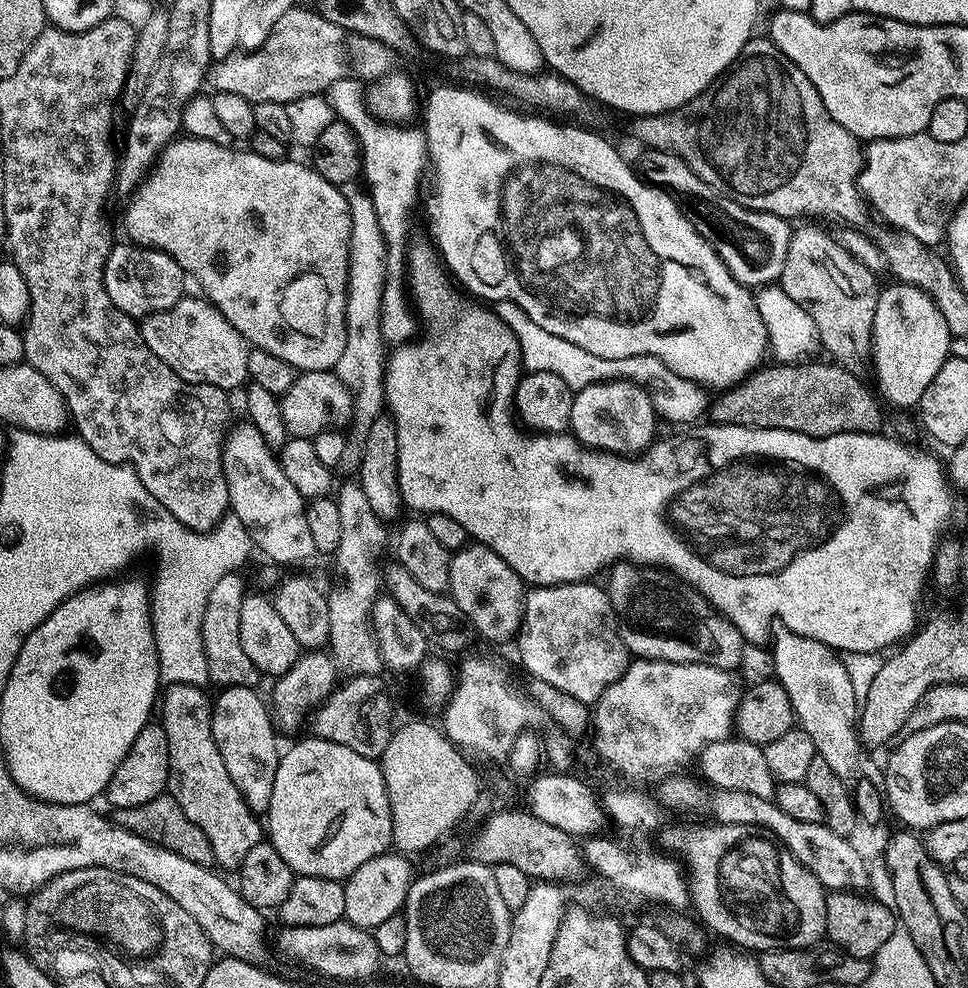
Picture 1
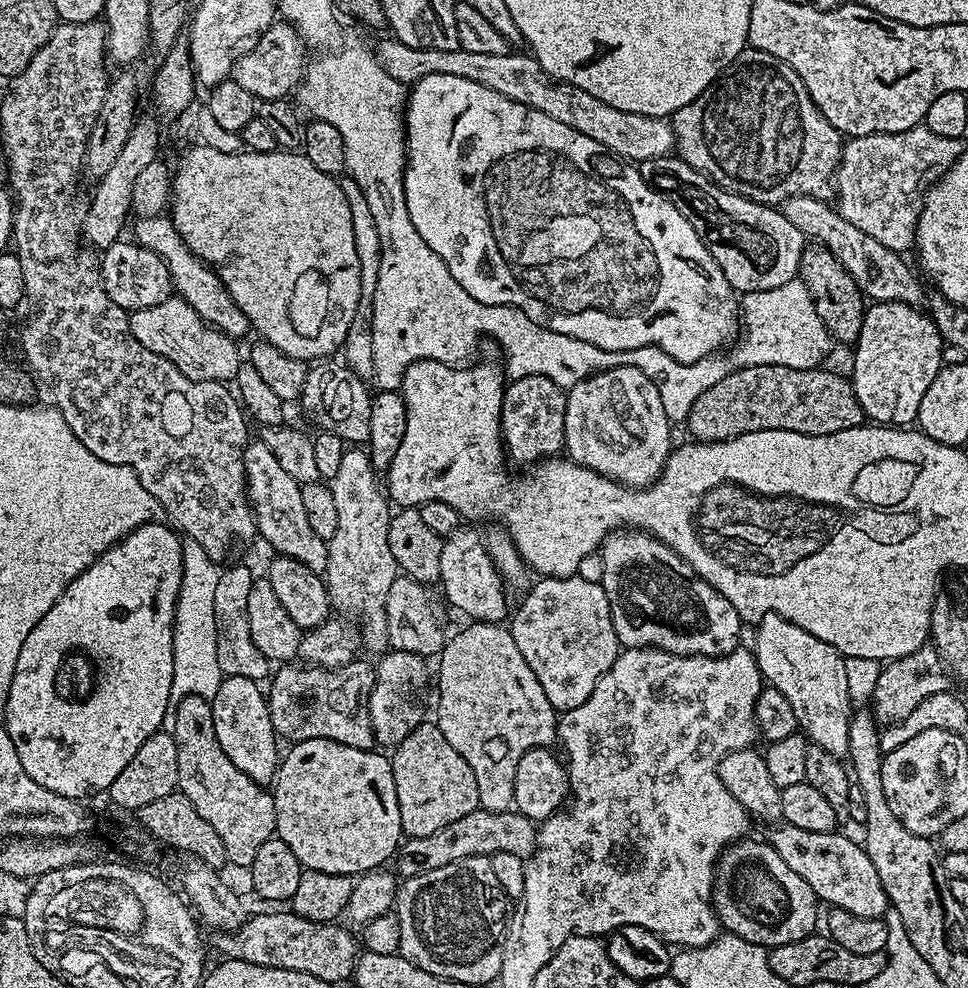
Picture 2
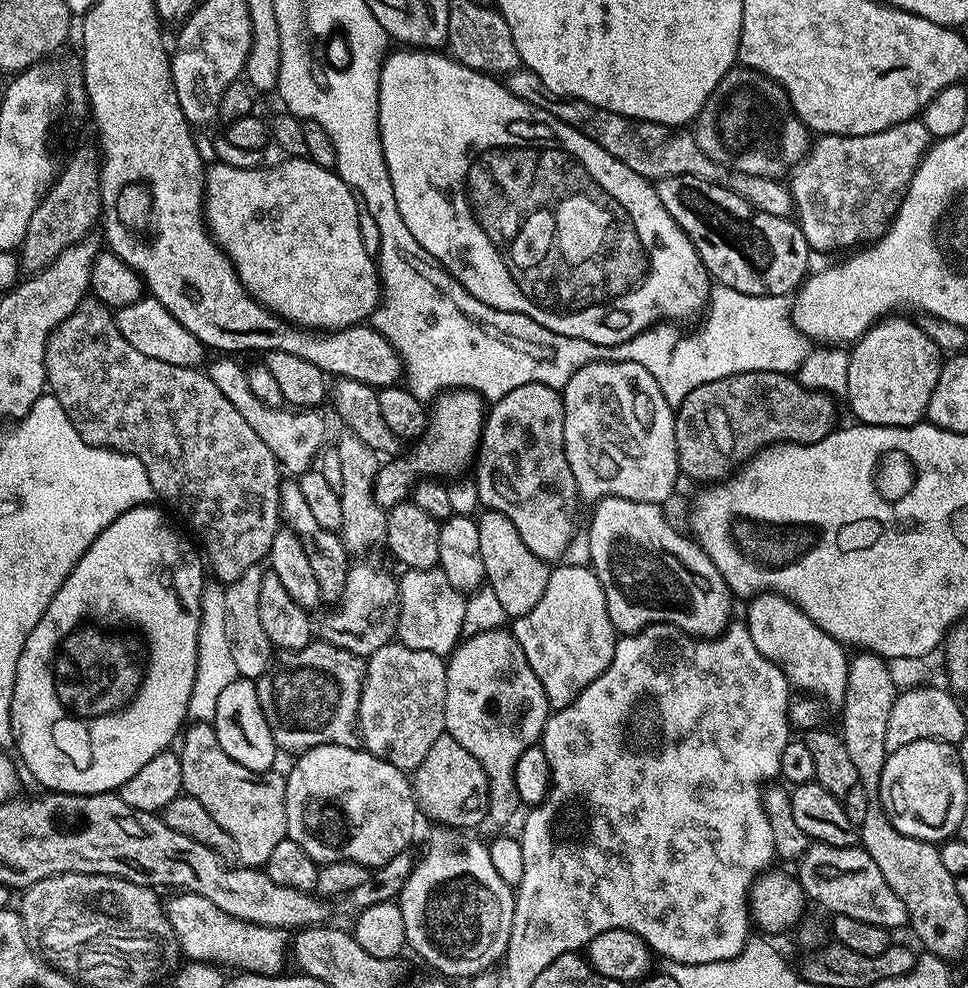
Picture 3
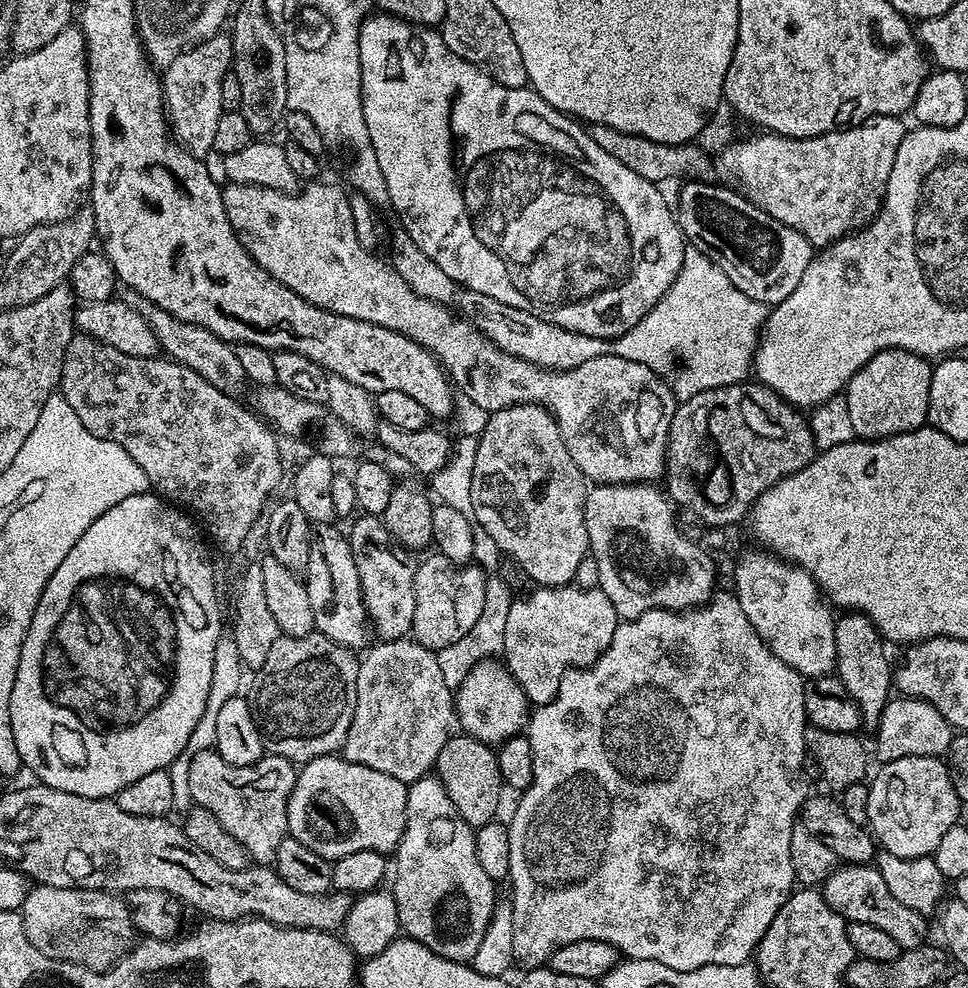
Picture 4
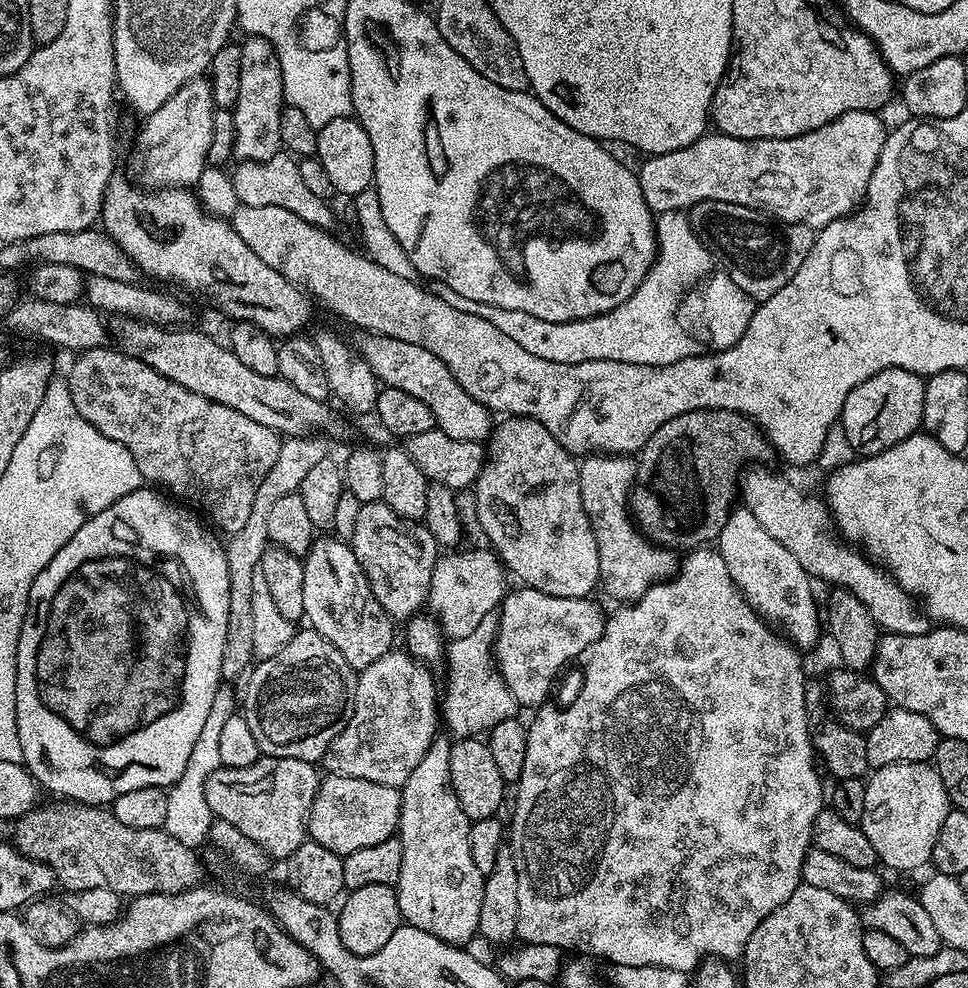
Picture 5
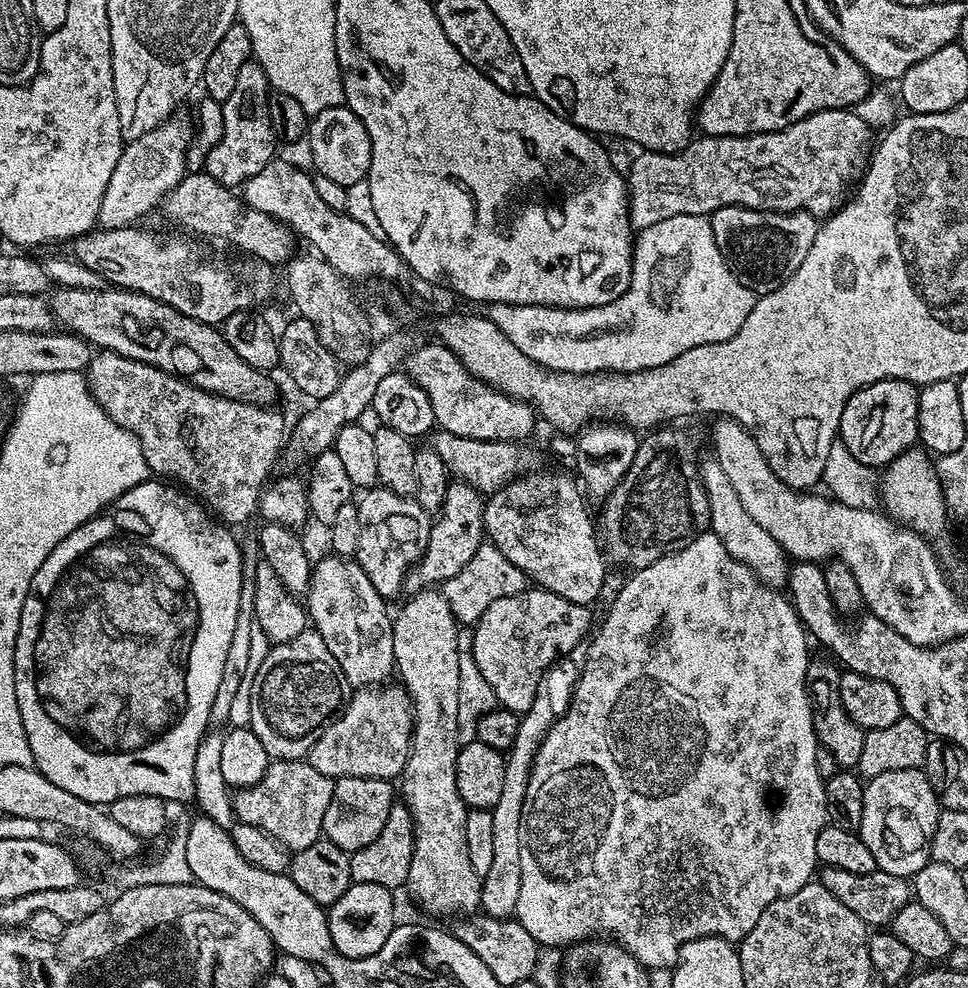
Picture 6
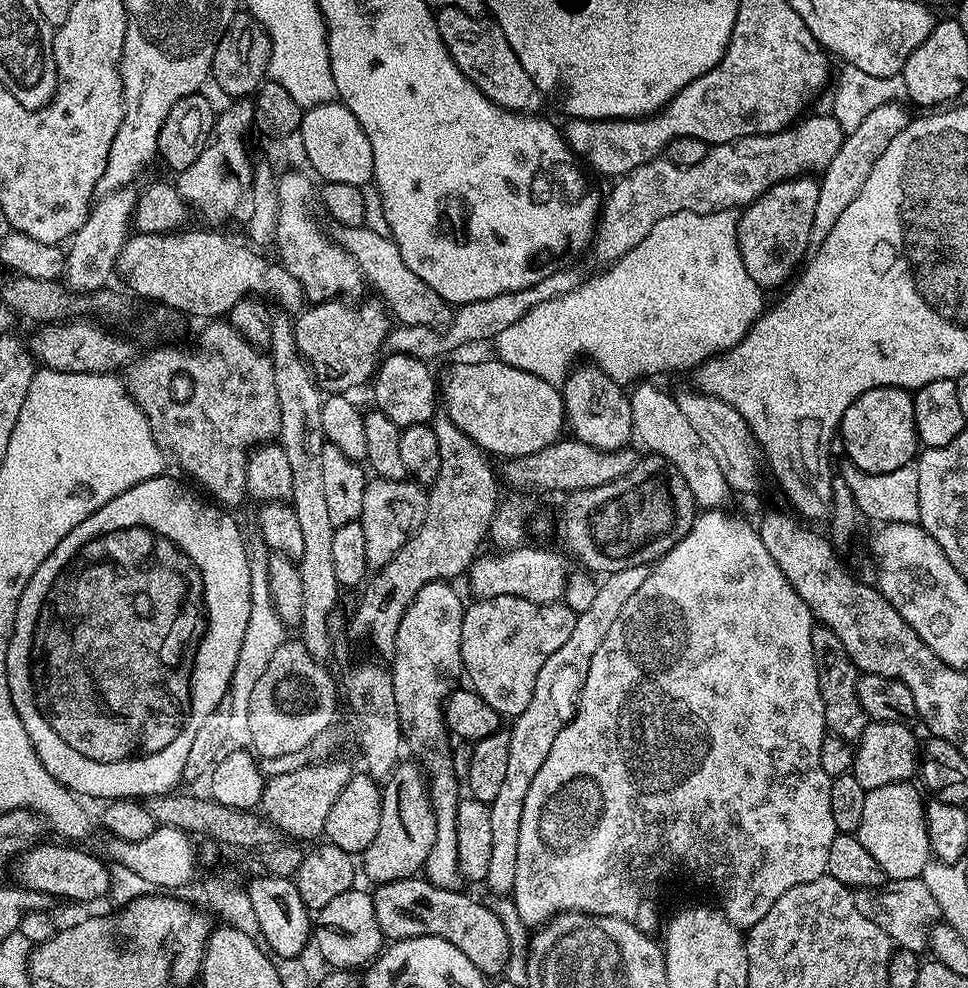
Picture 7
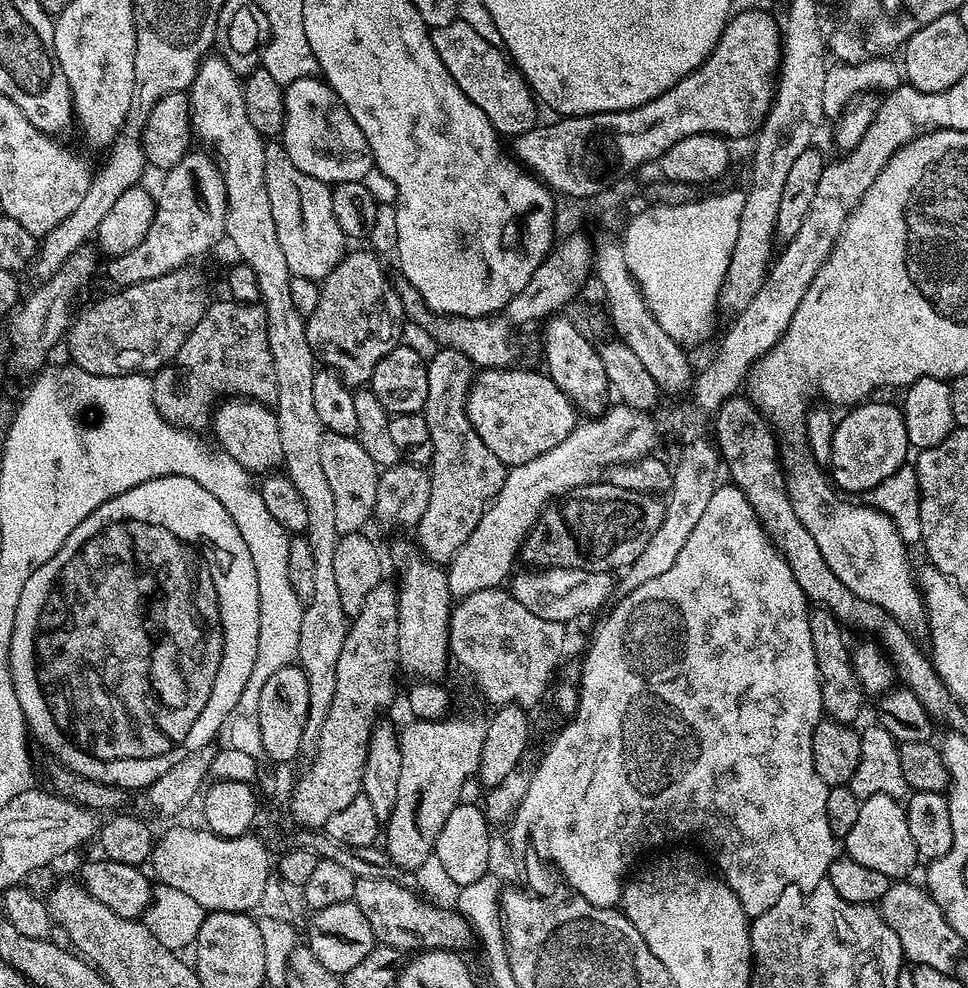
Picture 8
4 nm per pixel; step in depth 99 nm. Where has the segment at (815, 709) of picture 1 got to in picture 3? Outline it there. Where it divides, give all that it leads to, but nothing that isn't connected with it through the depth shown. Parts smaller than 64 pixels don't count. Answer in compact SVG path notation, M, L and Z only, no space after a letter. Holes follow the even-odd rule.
M762 592L747 601L746 623L758 654L774 662L782 670L793 689L818 696L829 705L843 705L850 659L845 645L822 630L800 607L777 592Z

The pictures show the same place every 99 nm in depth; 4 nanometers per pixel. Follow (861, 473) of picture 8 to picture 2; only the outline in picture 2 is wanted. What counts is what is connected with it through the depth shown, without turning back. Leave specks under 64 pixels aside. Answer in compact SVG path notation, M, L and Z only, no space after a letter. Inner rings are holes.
M901 300L894 302L872 302L867 305L862 330L854 341L856 353L852 356L852 372L850 379L852 389L862 406L865 417L880 426L908 426L913 423L918 414L918 406L930 390L930 382L938 374L938 370L945 363L946 345L940 336L936 321L927 311L911 304L904 304Z

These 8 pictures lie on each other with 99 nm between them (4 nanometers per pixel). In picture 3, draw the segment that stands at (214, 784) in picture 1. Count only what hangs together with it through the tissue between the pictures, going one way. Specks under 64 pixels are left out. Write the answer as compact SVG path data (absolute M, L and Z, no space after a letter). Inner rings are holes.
M189 723L186 731L183 733L182 741L184 745L178 748L178 755L182 762L182 782L184 783L184 792L189 796L198 798L198 802L202 802L202 806L206 806L206 811L210 814L210 818L214 818L214 822L218 822L218 826L222 826L222 830L226 830L226 834L230 834L230 838L234 838L234 850L236 851L236 859L245 868L263 869L264 864L270 858L270 854L274 851L274 846L278 846L278 842L286 839L288 831L286 830L286 786L284 785L285 777L276 773L276 770L267 772L255 772L254 770L246 770L246 766L238 766L238 762L234 762L234 758L230 758L226 754L226 750L222 750L222 746L218 746L218 738L216 737L215 727L211 723Z

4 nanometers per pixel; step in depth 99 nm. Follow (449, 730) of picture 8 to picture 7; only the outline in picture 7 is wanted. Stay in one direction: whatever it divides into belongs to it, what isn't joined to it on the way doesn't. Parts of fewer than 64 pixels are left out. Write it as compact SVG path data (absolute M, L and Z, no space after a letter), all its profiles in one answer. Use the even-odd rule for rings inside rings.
M397 763L391 776L383 781L380 794L382 818L378 818L378 834L374 834L374 842L370 842L362 853L363 875L365 872L376 886L415 877L430 855L430 846L434 846L436 819L432 799L428 797L425 769L423 772L416 764L404 763Z

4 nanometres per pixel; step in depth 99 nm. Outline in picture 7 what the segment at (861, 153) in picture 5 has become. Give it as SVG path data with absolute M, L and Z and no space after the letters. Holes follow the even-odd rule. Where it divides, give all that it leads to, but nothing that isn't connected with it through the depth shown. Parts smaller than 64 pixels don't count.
M831 114L807 116L805 115L795 127L790 126L772 136L743 136L725 144L711 145L702 162L689 168L677 168L667 158L657 158L619 177L613 183L616 185L613 186L612 193L608 197L606 195L603 197L594 235L590 241L590 249L592 248L593 254L596 255L597 262L600 266L615 264L631 248L638 246L638 242L642 242L642 238L646 238L650 230L654 230L658 221L670 214L722 212L735 209L737 207L735 204L747 206L757 200L763 192L767 192L773 184L780 184L783 180L791 180L792 177L801 174L823 173L824 169L830 166L834 154L838 154L846 133Z

